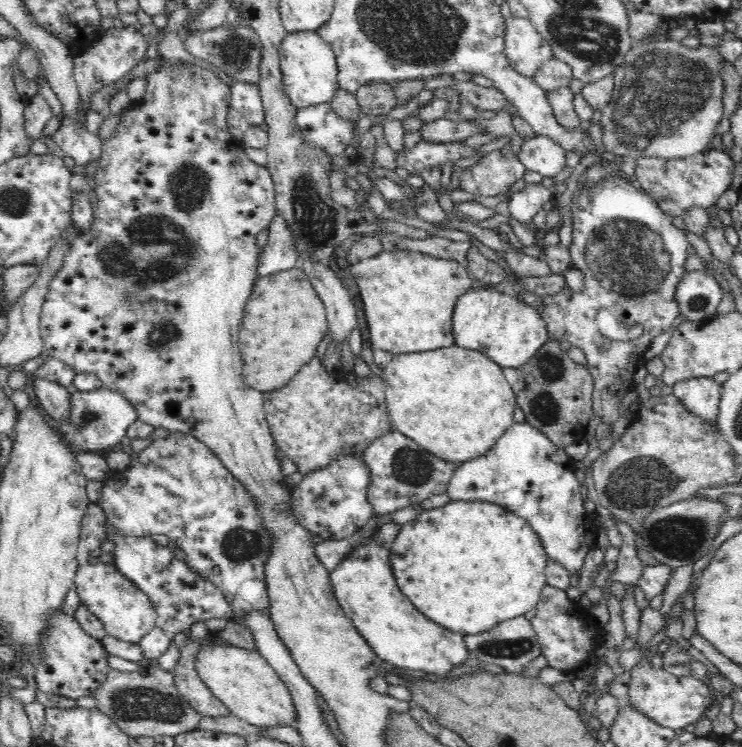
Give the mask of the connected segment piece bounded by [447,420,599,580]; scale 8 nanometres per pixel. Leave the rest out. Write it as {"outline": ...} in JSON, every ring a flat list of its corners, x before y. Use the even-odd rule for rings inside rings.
{"outline":[[526,420,523,422,514,422,514,424,512,424,512,426,504,432,504,434,502,434,500,440,497,440,494,443,494,446,492,446,488,452,483,453,482,456,459,464,454,471,454,474,451,476,447,488,447,494,452,501,490,501,506,509,506,511,526,519,526,522,530,525,530,527,532,527,532,530,536,532,536,535,538,535,540,543,542,543,542,547,544,547,544,551,546,551,547,559,562,565,567,570,570,578,573,580,576,580,578,574,580,574,580,570,583,567,588,552,590,552,592,548,597,548,596,538,599,534,599,527,595,524,596,516,588,513,586,509,584,509,584,499,580,494,580,484,574,475,573,461,566,454,565,449,556,446,549,436,546,436,546,434,544,434,539,428,532,426,532,424,528,424]]}

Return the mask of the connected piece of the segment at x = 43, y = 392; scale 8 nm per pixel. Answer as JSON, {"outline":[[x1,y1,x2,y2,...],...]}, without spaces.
{"outline":[[44,377,31,378,31,390,35,392,35,398,46,415,53,419,66,419,70,415,71,393,66,387,57,381,52,381]]}

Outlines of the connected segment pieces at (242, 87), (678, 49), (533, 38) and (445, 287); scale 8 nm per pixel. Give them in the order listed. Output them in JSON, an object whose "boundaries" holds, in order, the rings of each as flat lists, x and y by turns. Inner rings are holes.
{"boundaries":[[[236,80,231,87,231,105,241,112,250,126,265,122,265,110,258,84]],[[650,38,644,40,640,44,633,44,632,48,627,52,624,62,613,72,615,80,615,89,610,102,601,110,602,125,604,125,603,143,604,150,614,155,629,156,637,162,645,157,659,157,662,159,684,159,698,152,705,152,711,144,713,135,715,134,720,120,723,116,723,96,724,96,724,81,722,80,722,69,724,59,716,46,700,45,694,49,682,45,682,43,673,41,669,38]],[[504,17,504,54,510,66,526,77,553,57,552,47,542,38,529,17]],[[382,251,376,256,370,259,362,260,357,264,351,265,351,272,356,284,359,288,359,293,363,302,364,314,366,316,367,327,370,334,369,345,372,349,386,350,386,352,391,352,393,355,411,352,424,352,429,350,434,350,437,348,449,347,455,344,453,328,452,328,452,318,453,310,456,304,456,300,459,296,466,294,472,288,472,278,468,276,466,268,461,266,458,262,454,260,446,260,442,258,437,258,434,256,427,255,426,253,416,252,416,251]]]}

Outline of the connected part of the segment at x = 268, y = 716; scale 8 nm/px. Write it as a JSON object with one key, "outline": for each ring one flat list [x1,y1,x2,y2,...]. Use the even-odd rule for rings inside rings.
{"outline":[[206,646,197,660,200,679,214,696,236,715,252,726,288,725,296,728,297,712,292,695,280,676,257,651,242,650,236,646]]}

